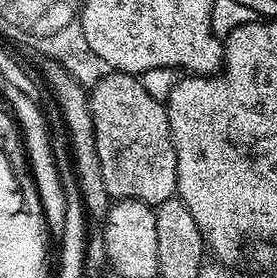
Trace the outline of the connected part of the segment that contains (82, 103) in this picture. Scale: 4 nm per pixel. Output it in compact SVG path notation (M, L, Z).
M48 58L44 62L42 76L60 108L64 124L68 130L66 136L71 145L74 170L77 172L77 183L80 186L82 204L93 219L94 217L98 218L97 220L105 219L112 204L112 199L107 192L107 188L104 187L104 178L100 173L99 157L96 156L95 125L92 124L87 89L72 78L59 61Z

